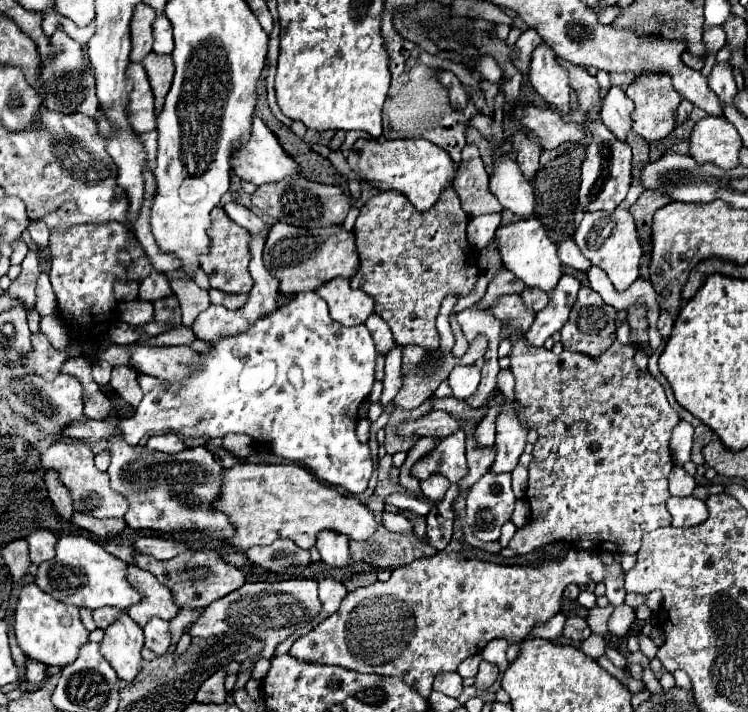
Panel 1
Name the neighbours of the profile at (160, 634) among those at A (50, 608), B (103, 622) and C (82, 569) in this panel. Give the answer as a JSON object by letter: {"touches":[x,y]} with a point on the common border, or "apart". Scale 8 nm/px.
{"A":"apart","B":"apart","C":"apart"}

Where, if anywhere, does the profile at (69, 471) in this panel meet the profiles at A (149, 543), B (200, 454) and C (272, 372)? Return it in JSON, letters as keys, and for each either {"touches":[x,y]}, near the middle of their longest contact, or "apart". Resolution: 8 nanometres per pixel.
{"A":"apart","B":{"touches":[119,493]},"C":{"touches":[73,440]}}

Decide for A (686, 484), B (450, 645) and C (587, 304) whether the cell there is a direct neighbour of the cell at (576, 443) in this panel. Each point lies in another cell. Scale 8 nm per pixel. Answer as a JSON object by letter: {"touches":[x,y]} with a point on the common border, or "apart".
{"A":{"touches":[668,481]},"B":{"touches":[584,549]},"C":{"touches":[589,355]}}

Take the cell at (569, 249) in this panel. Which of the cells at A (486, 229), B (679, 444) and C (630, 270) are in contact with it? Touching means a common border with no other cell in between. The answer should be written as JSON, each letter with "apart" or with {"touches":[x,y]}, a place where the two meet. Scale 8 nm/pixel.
{"A":"apart","B":"apart","C":{"touches":[581,251]}}

